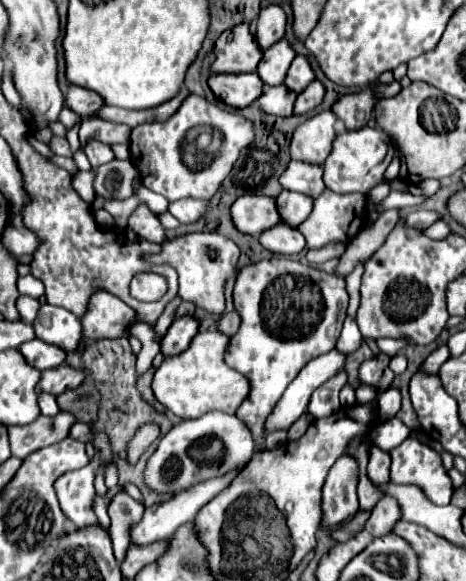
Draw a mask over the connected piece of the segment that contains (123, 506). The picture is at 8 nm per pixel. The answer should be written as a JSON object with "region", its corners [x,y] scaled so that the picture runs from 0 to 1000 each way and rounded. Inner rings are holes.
{"region":[[[260,847],[238,861],[238,933],[255,971],[268,964],[268,943],[277,943],[277,905],[303,895],[307,878],[307,867],[285,861],[273,847]]]}

